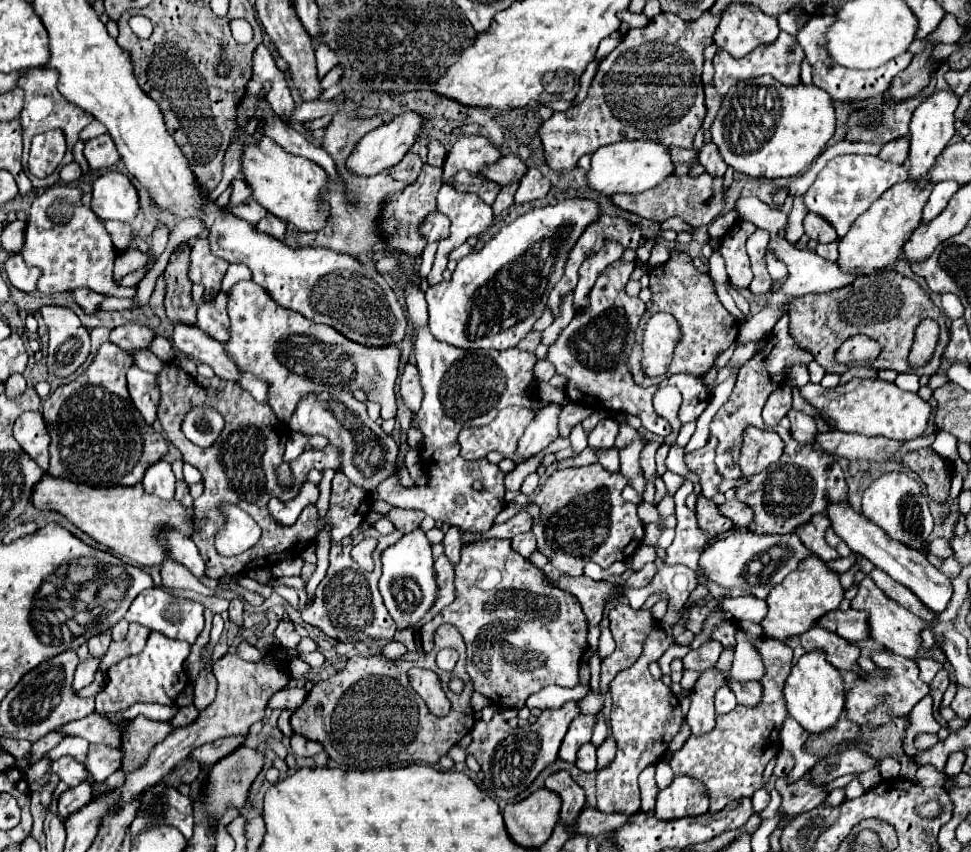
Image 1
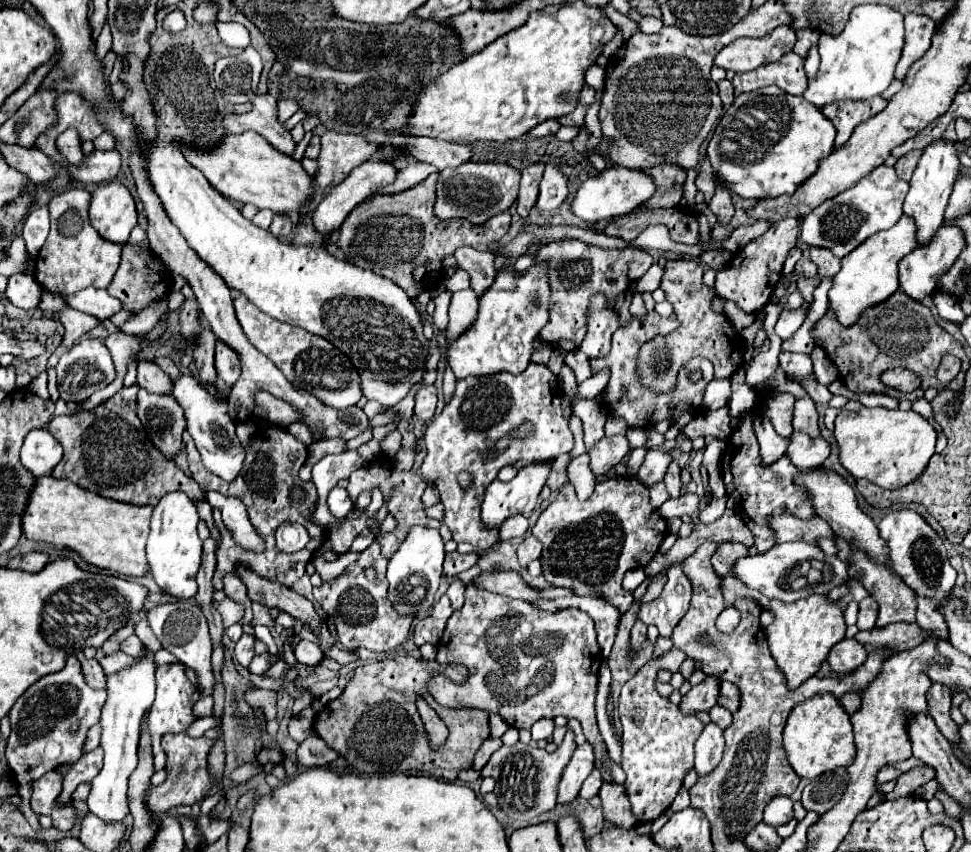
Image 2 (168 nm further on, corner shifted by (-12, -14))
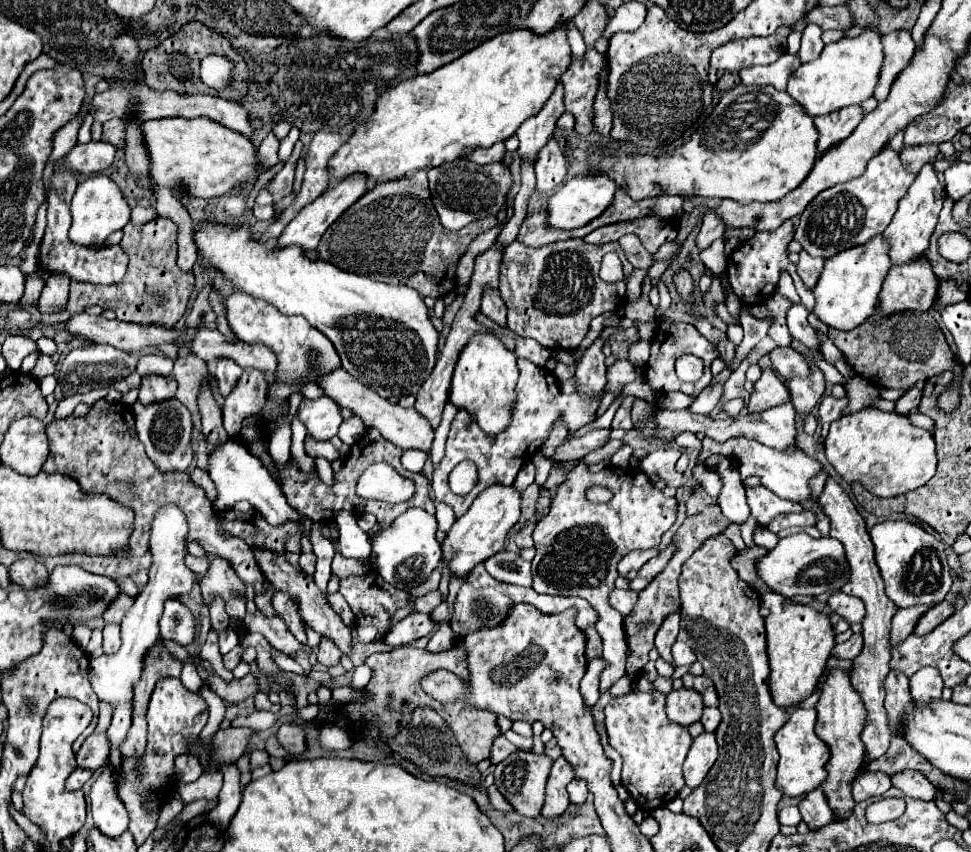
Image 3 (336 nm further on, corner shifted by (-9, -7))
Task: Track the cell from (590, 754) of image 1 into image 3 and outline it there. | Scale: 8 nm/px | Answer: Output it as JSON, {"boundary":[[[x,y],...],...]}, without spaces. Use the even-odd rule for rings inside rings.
{"boundary":[[[574,778],[570,784],[568,784],[568,792],[570,792],[570,802],[572,804],[584,804],[586,798],[588,798],[588,786],[584,780],[578,780]]]}

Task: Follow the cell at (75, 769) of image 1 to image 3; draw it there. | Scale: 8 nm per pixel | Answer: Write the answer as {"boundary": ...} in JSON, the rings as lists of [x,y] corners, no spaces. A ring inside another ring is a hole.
{"boundary":[[[76,768],[76,770],[68,776],[68,780],[66,780],[66,788],[68,788],[68,790],[80,790],[90,776],[92,776],[92,770]]]}

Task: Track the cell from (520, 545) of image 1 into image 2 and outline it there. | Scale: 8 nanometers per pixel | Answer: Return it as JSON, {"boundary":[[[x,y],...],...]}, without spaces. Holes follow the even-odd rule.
{"boundary":[[[533,535],[525,537],[523,543],[517,547],[517,557],[519,557],[519,563],[521,563],[523,567],[527,567],[529,561],[541,557],[541,543],[539,543]]]}

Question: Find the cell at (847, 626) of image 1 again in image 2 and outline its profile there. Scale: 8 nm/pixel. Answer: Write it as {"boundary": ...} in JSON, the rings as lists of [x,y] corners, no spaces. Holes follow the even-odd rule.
{"boundary":[[[893,623],[887,625],[885,629],[869,629],[869,631],[859,631],[857,633],[857,641],[863,645],[871,645],[871,647],[893,647],[897,651],[905,651],[905,649],[913,649],[917,645],[921,645],[931,633],[921,631],[921,627],[917,623]]]}

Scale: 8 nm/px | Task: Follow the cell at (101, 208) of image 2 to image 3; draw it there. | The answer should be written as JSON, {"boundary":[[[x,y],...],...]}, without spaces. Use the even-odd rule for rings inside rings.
{"boundary":[[[98,174],[78,184],[76,194],[72,198],[72,228],[70,228],[72,242],[84,246],[102,244],[112,232],[122,230],[128,222],[130,222],[130,208],[116,182],[112,182],[104,174]]]}

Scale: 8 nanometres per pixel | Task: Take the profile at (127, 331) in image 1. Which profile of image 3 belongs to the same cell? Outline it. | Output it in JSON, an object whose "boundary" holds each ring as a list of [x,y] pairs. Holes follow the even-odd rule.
{"boundary":[[[146,374],[146,376],[142,376],[138,398],[142,404],[152,404],[156,400],[174,398],[174,392],[176,392],[176,380],[174,378]]]}

